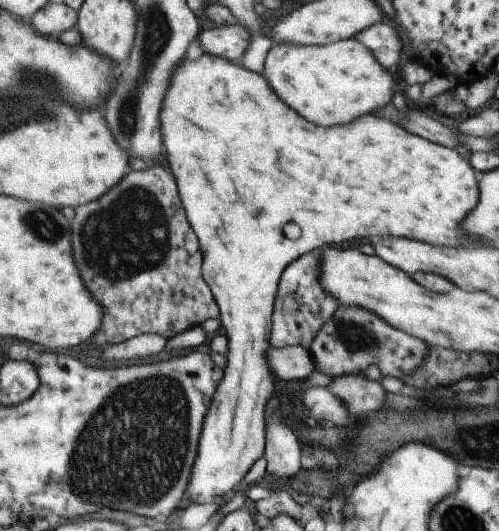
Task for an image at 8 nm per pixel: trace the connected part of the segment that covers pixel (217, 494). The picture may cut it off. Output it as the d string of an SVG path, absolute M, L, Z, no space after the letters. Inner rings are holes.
M206 52L195 59L189 61L185 59L181 63L181 67L175 71L173 79L171 79L171 87L169 93L163 101L163 111L161 111L161 119L163 119L163 145L165 145L165 153L169 155L169 165L171 171L177 179L177 187L179 187L179 195L183 201L183 207L187 211L187 219L195 231L195 235L199 237L201 243L201 251L203 251L203 277L207 279L217 305L219 305L219 321L223 323L225 335L229 339L229 351L227 351L227 367L223 371L223 379L217 385L217 393L215 399L205 415L205 423L203 423L203 431L201 431L201 439L199 439L199 449L197 449L197 457L195 457L195 465L191 471L191 479L189 479L189 487L187 487L187 495L193 503L221 503L223 505L223 497L225 493L239 486L240 481L247 475L247 472L253 466L257 459L261 459L264 454L263 445L265 445L265 407L267 401L273 397L275 393L275 379L273 379L273 371L267 363L267 349L269 349L269 333L271 333L271 309L273 309L273 301L275 301L275 293L277 293L277 283L279 277L283 273L283 269L295 261L297 257L301 257L303 253L321 247L321 245L335 245L335 243L343 243L343 241L353 241L353 239L375 239L375 237L383 237L383 235L395 235L395 237L409 237L409 239L419 239L425 243L433 243L433 245L465 245L465 243L475 243L475 235L467 235L467 231L463 231L461 223L463 219L469 215L469 211L477 205L479 199L479 187L477 187L477 175L475 169L469 165L467 159L463 159L457 151L447 149L447 147L439 147L431 141L425 141L417 135L407 133L405 129L401 129L399 125L391 125L391 121L385 121L386 117L381 115L363 115L363 119L355 119L355 123L347 123L343 127L317 127L309 121L305 121L303 117L299 117L293 109L289 109L285 103L281 103L273 93L267 83L267 79L261 73L255 71L247 71L225 59L217 59L214 55ZM285 225L295 225L299 227L299 237L289 239L285 235Z

